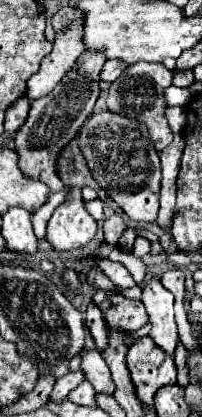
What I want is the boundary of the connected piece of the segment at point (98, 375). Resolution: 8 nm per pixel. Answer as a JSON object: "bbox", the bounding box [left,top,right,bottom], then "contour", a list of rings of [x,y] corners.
{"bbox":[79,347,113,395],"contour":[[[83,347],[79,351],[79,357],[81,357],[81,373],[95,387],[95,391],[113,395],[111,371],[109,371],[103,355],[99,351],[89,351],[89,349]]]}

